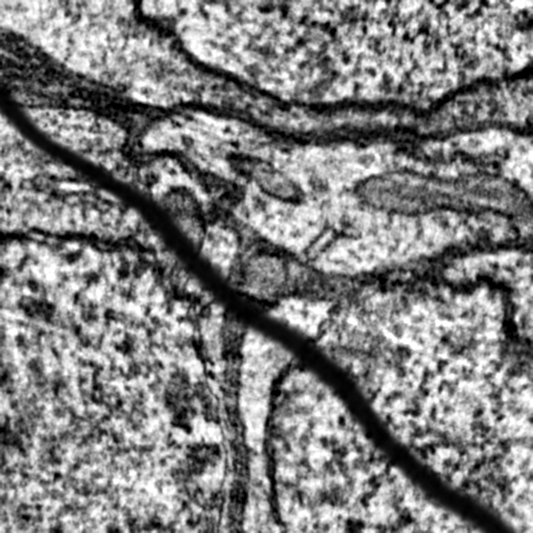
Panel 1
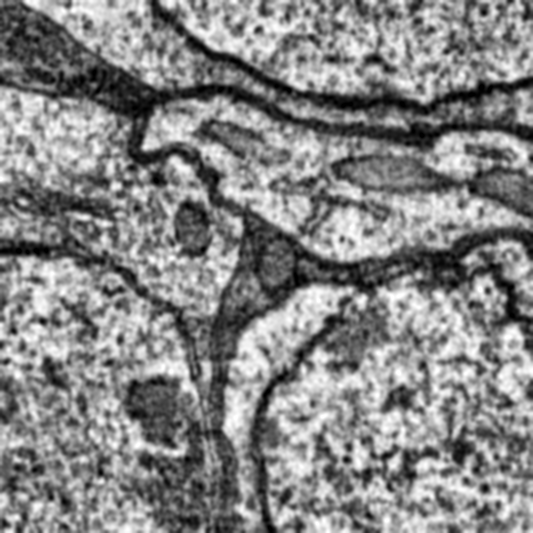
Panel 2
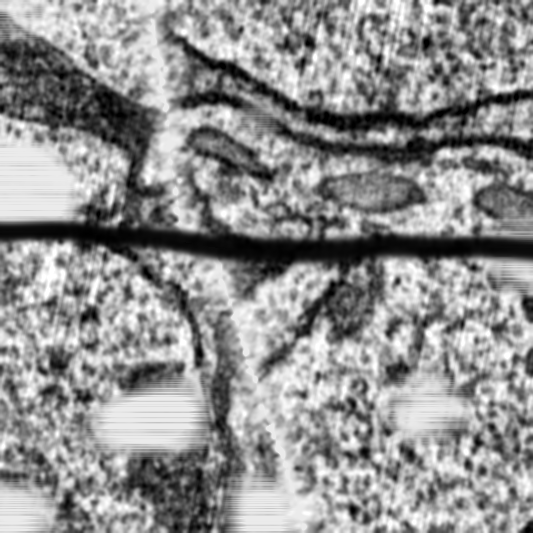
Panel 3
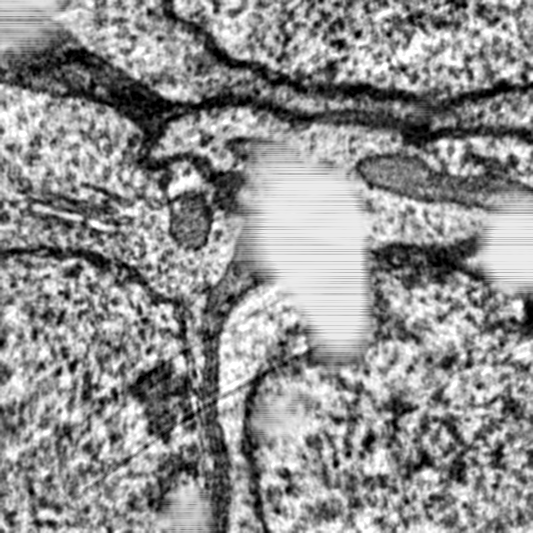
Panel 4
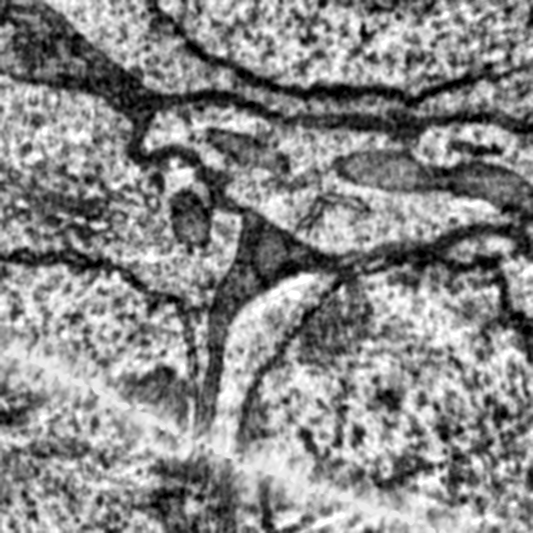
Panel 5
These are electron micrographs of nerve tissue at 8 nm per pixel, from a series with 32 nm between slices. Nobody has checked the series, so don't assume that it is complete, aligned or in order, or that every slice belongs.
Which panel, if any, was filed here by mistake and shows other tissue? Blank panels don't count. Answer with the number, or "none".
none

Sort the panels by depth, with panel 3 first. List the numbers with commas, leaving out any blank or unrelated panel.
3, 2, 5, 4, 1

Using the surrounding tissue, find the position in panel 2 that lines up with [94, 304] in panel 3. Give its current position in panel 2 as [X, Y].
[91, 319]

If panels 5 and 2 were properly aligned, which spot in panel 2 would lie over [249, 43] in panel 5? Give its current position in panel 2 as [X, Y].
[260, 41]

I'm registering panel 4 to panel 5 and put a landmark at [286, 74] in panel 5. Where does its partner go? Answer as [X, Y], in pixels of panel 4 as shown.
[311, 75]

